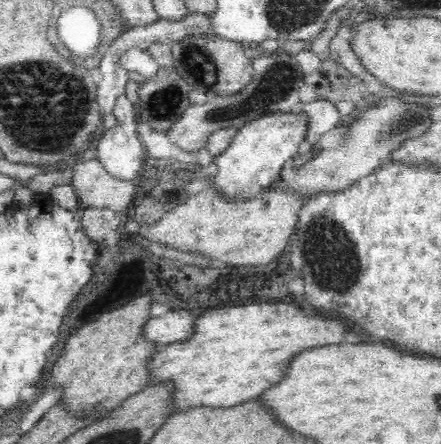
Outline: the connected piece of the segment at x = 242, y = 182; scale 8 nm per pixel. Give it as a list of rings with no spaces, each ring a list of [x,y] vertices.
[[[299,110],[298,113],[278,111],[247,122],[239,128],[228,148],[213,158],[218,172],[209,181],[210,185],[218,187],[229,202],[250,200],[262,191],[272,190],[285,162],[297,157],[298,145],[306,138],[308,122],[310,117]]]

